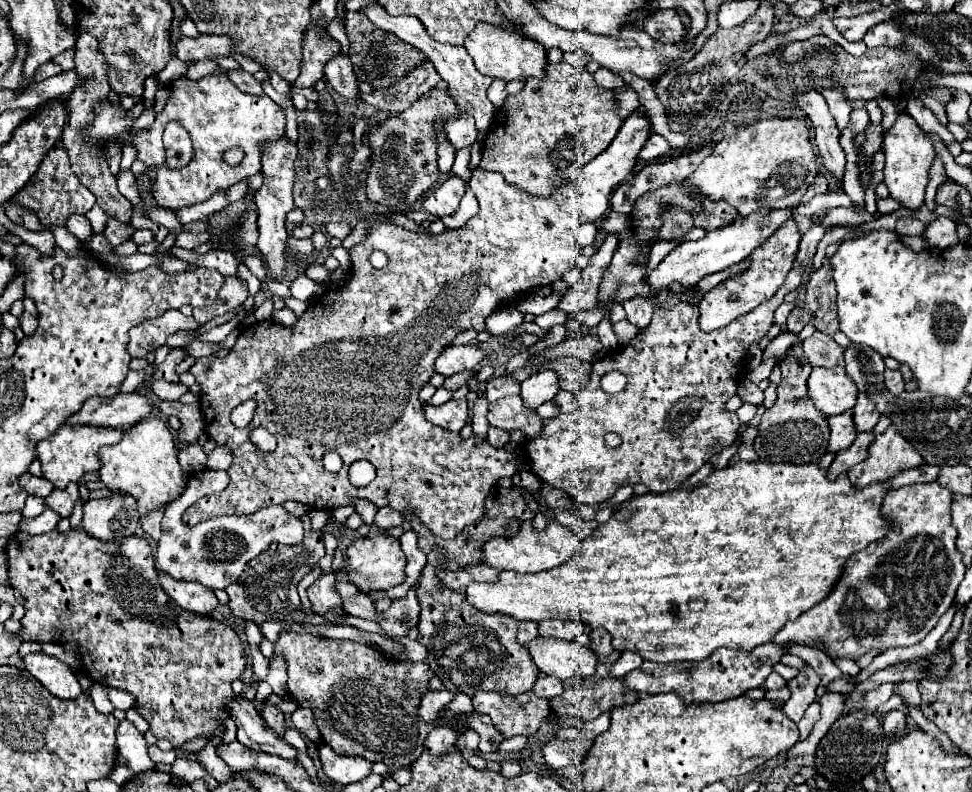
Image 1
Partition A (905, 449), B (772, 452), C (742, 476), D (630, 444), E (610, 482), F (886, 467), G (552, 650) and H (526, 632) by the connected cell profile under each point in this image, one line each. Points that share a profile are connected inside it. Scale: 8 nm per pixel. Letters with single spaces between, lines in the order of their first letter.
A F
B
C
D E
G
H

